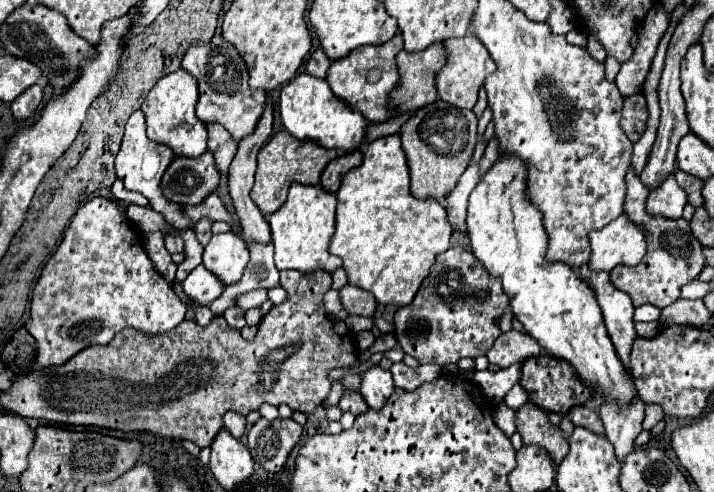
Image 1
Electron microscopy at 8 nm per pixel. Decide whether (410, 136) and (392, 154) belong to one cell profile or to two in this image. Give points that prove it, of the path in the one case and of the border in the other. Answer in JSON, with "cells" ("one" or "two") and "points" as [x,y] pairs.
{"cells":"two","points":[[399,134],[401,148],[405,152],[407,159],[411,194],[420,199],[437,199],[441,202]]}

